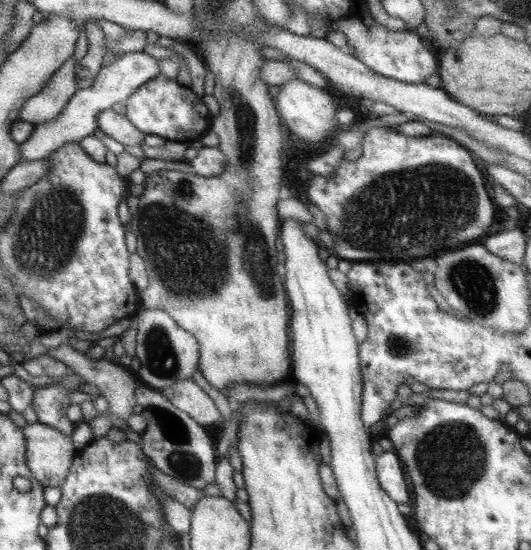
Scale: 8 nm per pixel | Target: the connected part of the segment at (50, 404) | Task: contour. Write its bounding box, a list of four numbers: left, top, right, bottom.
[32,371,86,438]

